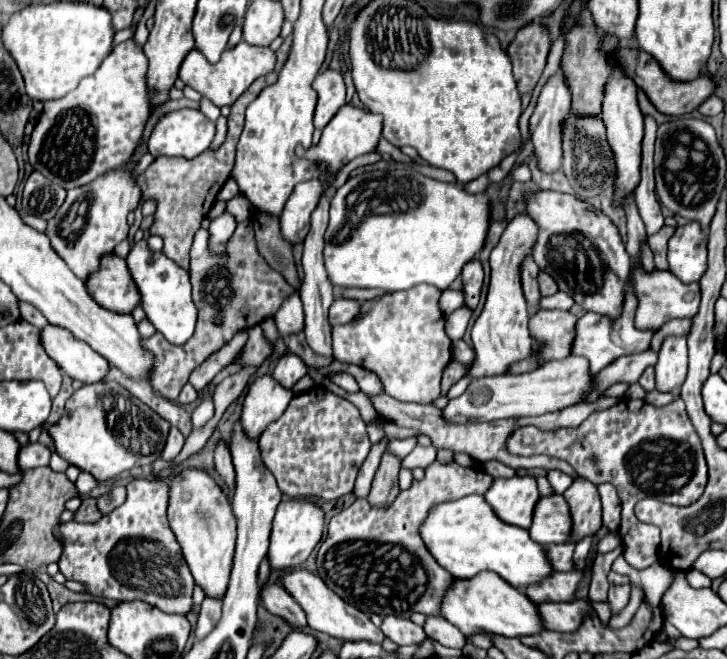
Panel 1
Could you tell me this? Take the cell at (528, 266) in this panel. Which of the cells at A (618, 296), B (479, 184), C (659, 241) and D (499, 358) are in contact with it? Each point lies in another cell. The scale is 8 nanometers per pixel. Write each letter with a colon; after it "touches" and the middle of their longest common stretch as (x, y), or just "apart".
A: touches (535, 261)
B: apart
C: apart
D: touches (521, 284)

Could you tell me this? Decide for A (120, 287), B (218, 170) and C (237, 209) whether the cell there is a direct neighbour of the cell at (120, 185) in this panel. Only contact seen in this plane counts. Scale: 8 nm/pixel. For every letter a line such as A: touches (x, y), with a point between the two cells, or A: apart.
A: touches (99, 266)
B: touches (139, 189)
C: apart

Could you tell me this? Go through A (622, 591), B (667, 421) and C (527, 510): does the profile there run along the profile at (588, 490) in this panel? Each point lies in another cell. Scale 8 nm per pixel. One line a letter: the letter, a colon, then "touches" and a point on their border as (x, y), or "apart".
A: apart
B: touches (587, 478)
C: apart

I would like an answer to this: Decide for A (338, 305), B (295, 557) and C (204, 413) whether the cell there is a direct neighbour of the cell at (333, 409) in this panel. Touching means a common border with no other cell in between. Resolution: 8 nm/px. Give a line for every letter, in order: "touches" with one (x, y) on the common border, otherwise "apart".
A: apart
B: touches (301, 498)
C: apart

